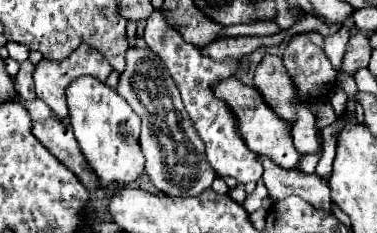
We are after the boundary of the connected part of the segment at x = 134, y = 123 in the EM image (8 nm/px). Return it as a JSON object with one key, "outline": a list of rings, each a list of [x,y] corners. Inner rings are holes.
{"outline":[[[79,77],[67,89],[69,123],[73,127],[79,149],[97,175],[99,187],[127,187],[135,183],[145,171],[145,157],[139,147],[139,115],[123,101],[123,97],[97,81],[95,77]]]}

